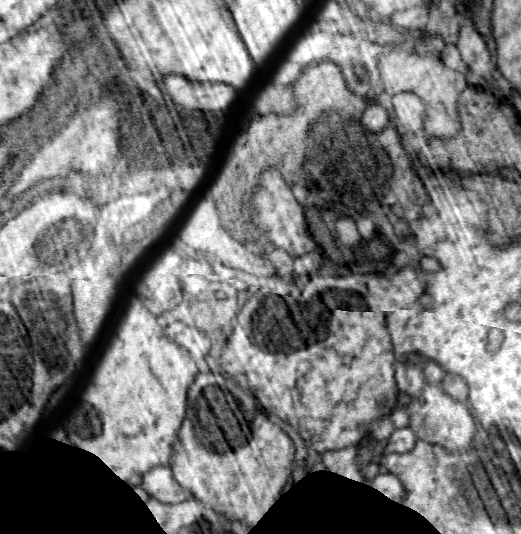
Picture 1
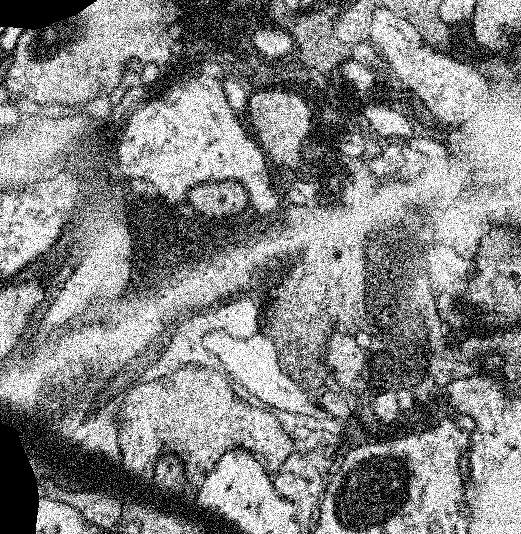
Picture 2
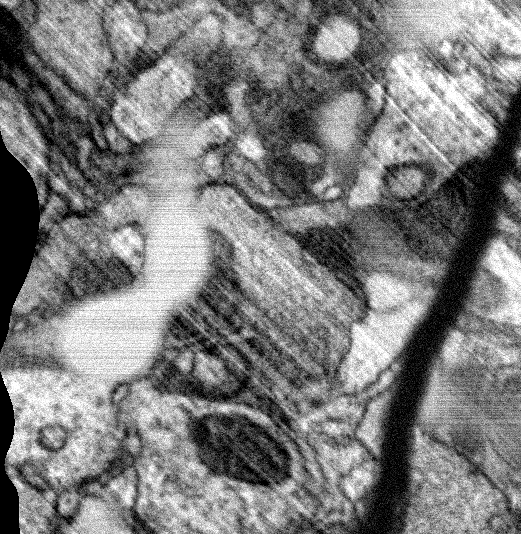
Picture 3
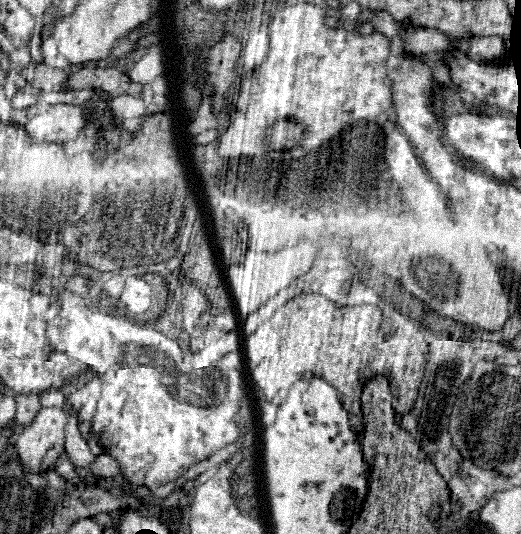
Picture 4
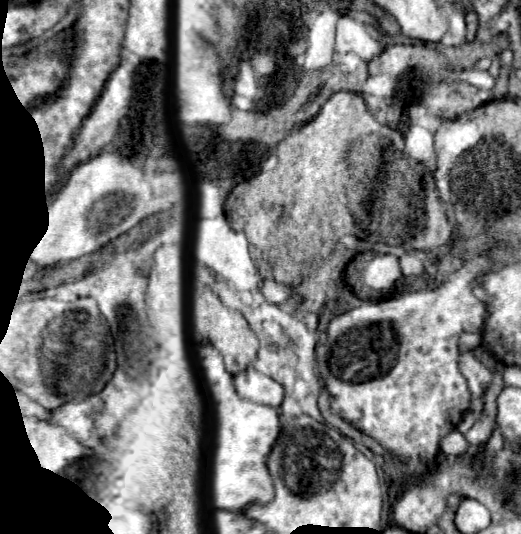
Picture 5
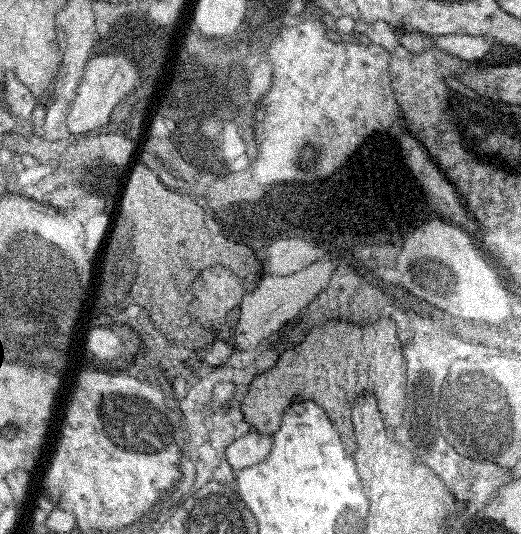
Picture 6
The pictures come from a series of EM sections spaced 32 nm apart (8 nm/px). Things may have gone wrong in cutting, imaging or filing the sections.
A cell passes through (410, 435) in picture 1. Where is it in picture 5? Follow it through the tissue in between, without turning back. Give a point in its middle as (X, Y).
(495, 443)

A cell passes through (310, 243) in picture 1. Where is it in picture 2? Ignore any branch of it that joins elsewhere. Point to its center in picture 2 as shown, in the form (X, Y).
(342, 355)

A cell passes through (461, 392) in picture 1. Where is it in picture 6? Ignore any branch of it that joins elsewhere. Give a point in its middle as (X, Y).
(19, 480)

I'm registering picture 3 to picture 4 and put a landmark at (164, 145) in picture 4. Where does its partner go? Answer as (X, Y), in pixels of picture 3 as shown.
(222, 213)

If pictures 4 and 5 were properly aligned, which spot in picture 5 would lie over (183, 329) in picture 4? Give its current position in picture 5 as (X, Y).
(324, 304)

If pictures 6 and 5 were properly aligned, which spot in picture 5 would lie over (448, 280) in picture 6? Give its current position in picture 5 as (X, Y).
(95, 215)

